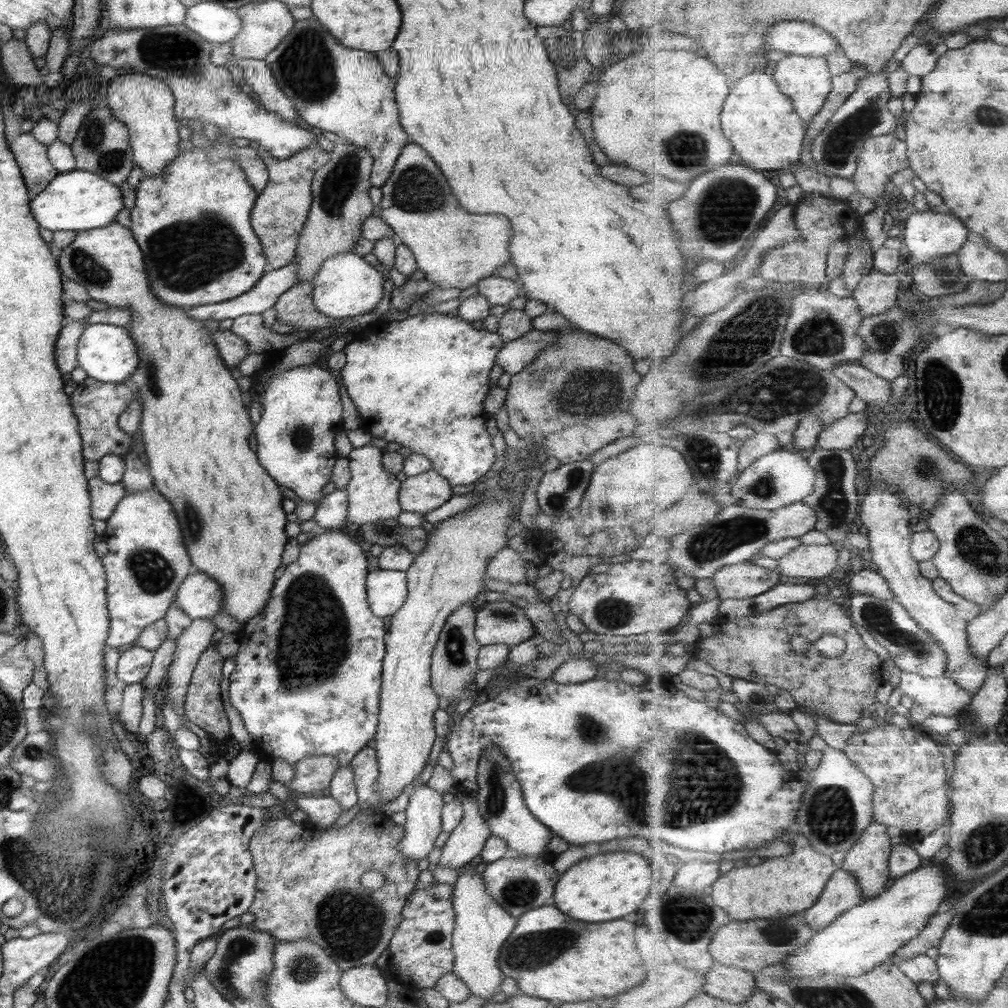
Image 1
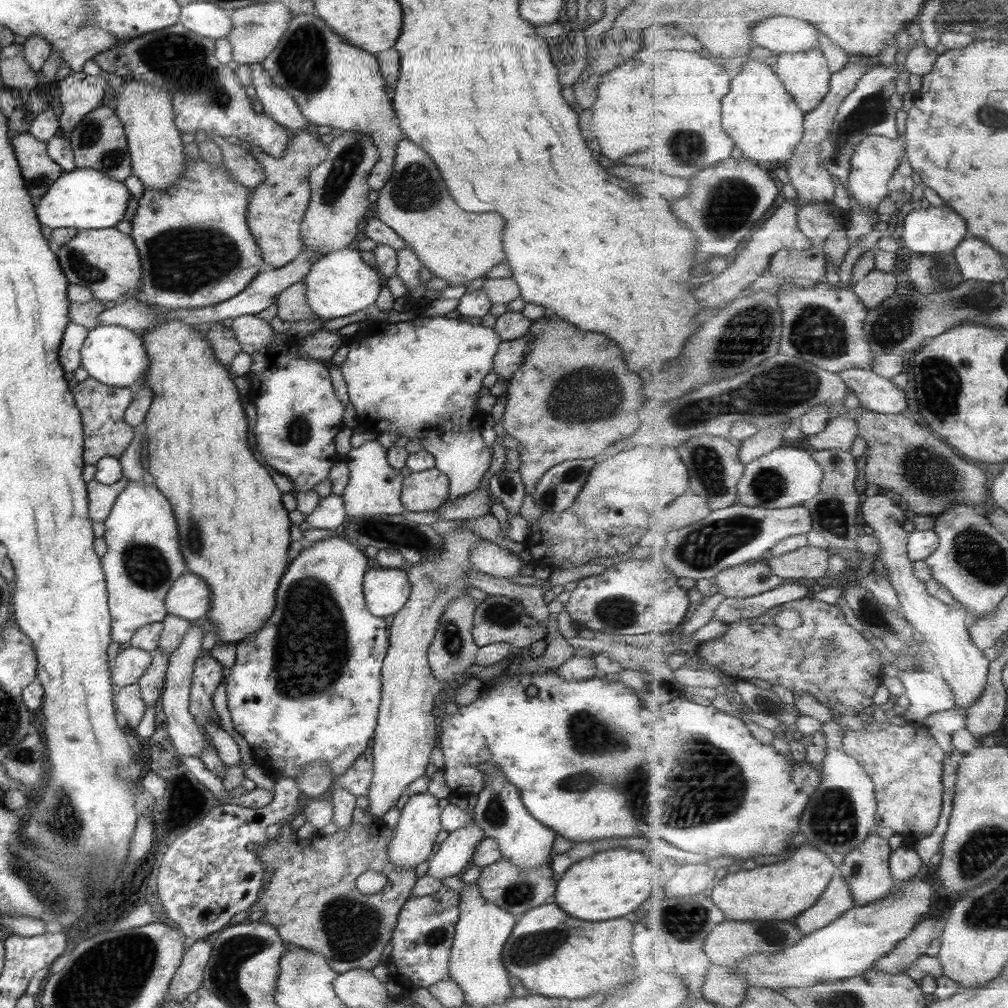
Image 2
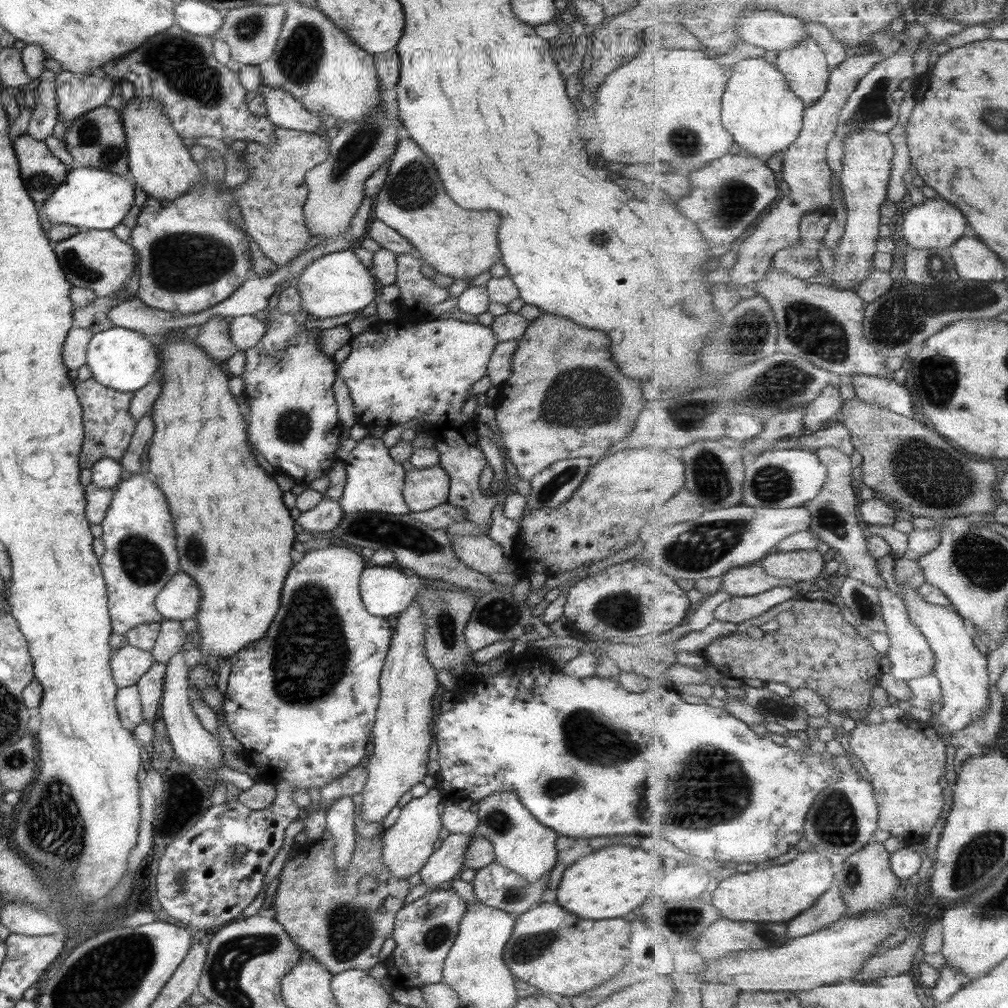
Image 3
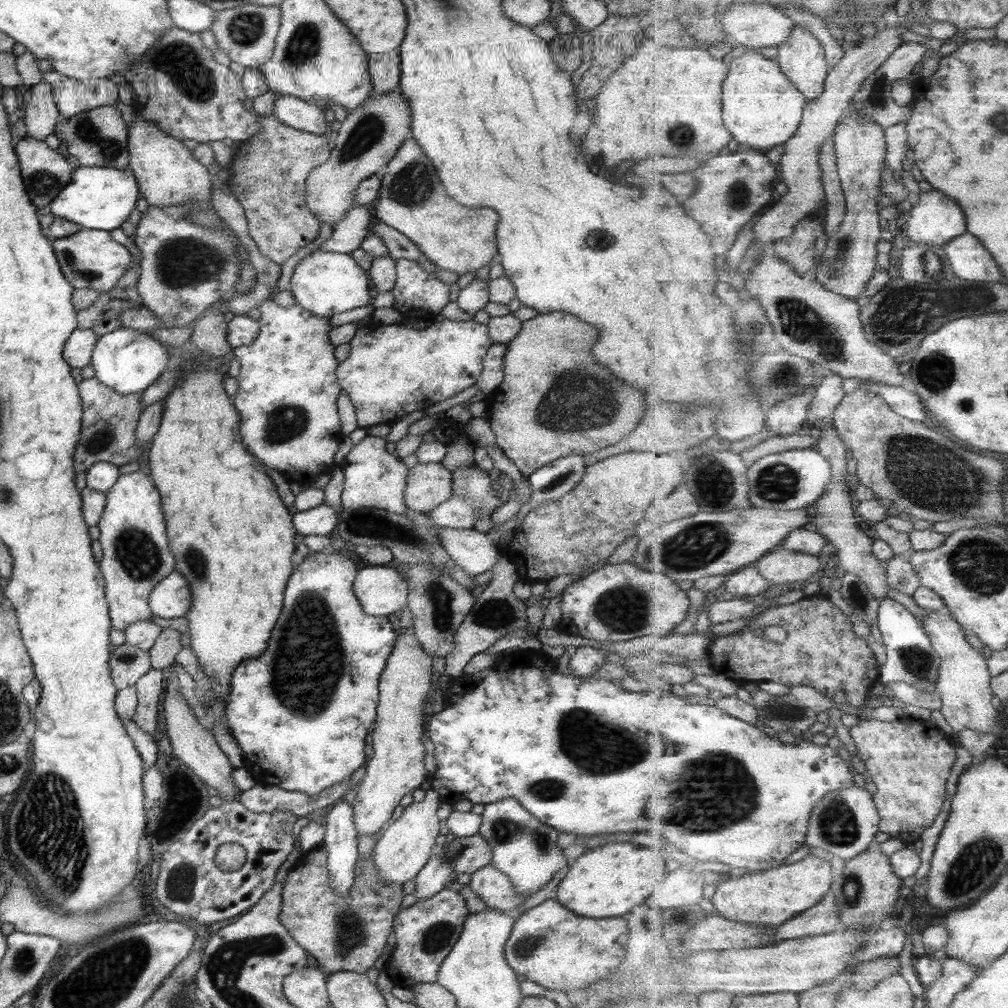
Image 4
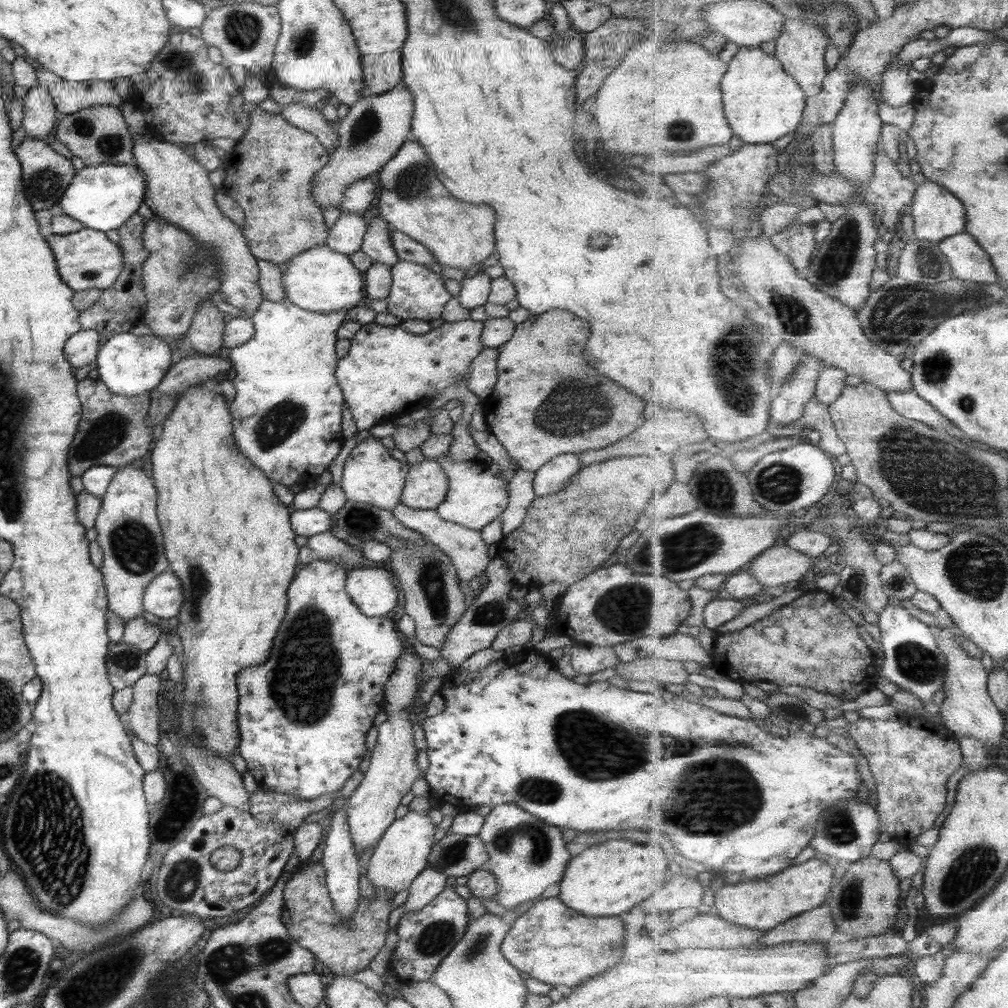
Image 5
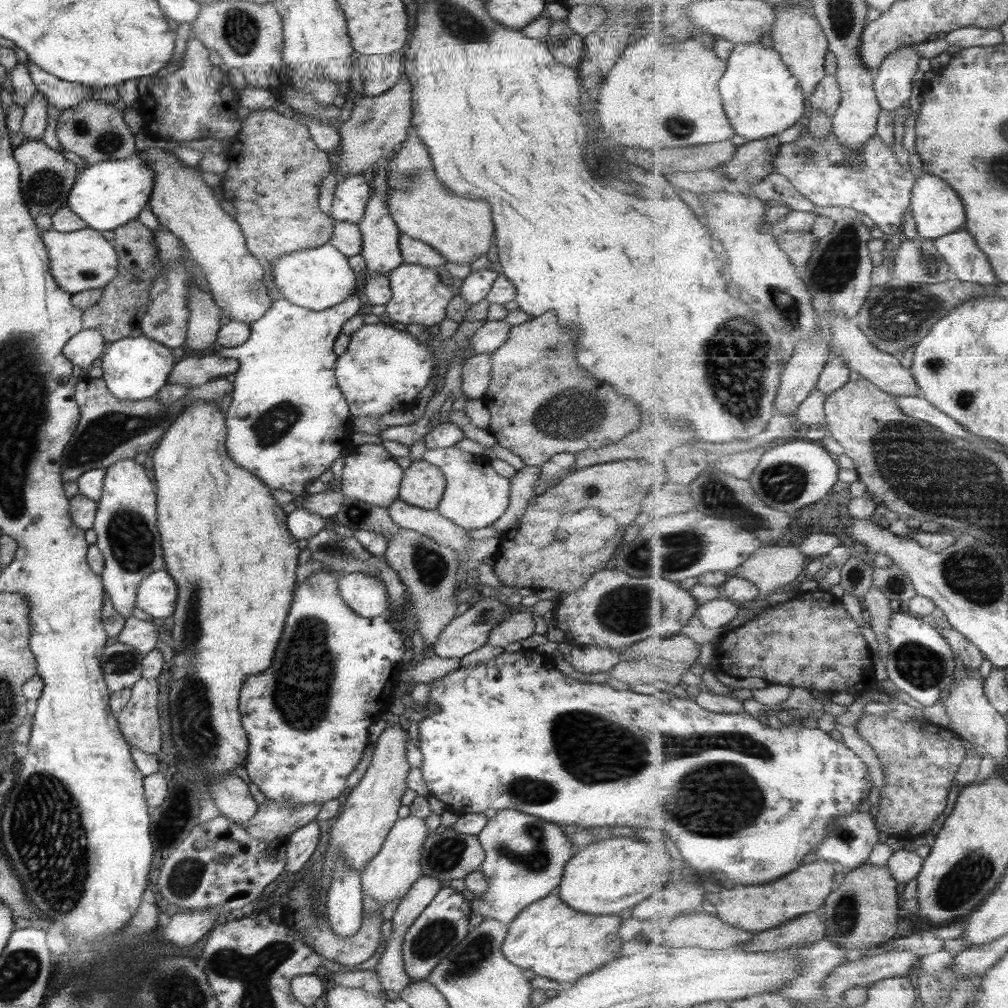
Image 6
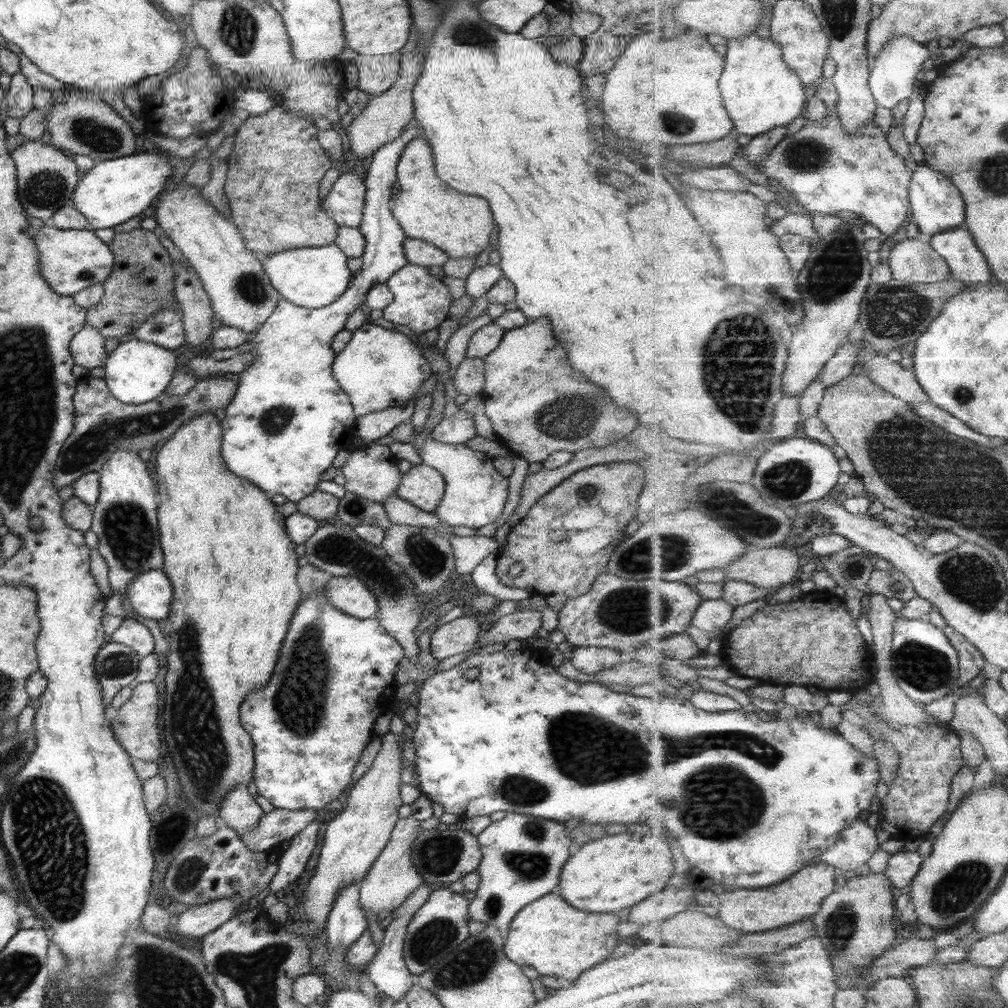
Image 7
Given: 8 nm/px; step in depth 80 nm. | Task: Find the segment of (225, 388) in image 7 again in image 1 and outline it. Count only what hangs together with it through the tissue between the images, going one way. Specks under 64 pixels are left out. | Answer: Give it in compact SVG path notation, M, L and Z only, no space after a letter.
M88 377L77 383L70 398L70 405L78 422L77 432L84 460L98 461L105 455L122 457L128 452L131 446L131 434L125 434L116 422L117 417L133 399L133 392L122 383L107 384Z

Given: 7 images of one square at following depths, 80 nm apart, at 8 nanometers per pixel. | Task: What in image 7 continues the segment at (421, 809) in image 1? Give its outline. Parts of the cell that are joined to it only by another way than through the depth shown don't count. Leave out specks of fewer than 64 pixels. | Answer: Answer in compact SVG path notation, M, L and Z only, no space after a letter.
M411 817L394 824L387 844L358 882L358 901L363 912L372 911L373 914L377 914L383 910L392 911L406 900L418 884L423 882L412 862L412 843L420 830L422 829L419 827L419 822Z

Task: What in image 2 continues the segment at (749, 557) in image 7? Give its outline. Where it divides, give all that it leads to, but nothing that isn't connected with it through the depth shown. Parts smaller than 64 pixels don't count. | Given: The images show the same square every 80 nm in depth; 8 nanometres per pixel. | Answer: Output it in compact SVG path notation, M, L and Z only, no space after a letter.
M809 545L781 556L769 555L769 566L783 579L815 581L827 574L829 556L827 549Z

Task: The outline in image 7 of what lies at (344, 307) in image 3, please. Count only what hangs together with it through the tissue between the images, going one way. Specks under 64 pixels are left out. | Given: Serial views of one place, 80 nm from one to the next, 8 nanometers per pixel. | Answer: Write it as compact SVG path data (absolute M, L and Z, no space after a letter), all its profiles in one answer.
M334 243L312 248L274 252L260 258L271 286L291 304L303 308L321 308L337 300L349 286L353 273L347 269L347 257Z

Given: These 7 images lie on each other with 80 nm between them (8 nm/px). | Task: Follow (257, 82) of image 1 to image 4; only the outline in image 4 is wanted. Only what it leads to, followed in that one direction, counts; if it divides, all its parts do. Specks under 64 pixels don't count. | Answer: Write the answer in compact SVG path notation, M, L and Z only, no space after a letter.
M278 95L273 101L273 117L281 124L322 136L327 131L327 122L322 112L322 105L309 105L307 102L290 95Z

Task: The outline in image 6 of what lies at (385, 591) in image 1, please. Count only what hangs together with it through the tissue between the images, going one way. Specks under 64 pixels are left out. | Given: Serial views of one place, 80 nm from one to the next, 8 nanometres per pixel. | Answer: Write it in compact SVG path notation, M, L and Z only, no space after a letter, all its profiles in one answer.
M360 572L345 573L337 580L337 594L349 610L363 619L376 619L387 614L385 586L373 576Z

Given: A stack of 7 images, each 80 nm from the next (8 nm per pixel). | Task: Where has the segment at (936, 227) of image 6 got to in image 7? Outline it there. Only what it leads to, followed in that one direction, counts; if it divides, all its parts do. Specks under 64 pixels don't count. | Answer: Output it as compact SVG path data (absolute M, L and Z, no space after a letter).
M925 160L918 164L918 168L913 174L910 185L910 201L912 218L925 238L941 235L941 233L965 225L966 204L960 188L957 188L945 174L931 169Z

